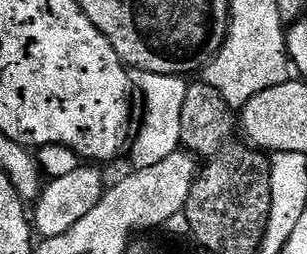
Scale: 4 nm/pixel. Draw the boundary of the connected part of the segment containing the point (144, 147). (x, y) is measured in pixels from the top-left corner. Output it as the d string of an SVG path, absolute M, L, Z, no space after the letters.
M140 68L130 69L129 75L132 89L143 95L143 125L140 126L136 136L134 133L129 144L132 165L135 168L157 166L157 162L165 162L165 158L169 158L169 154L180 151L183 143L181 138L181 106L187 93L188 81L182 76L153 74L152 72L143 72Z

